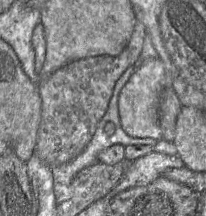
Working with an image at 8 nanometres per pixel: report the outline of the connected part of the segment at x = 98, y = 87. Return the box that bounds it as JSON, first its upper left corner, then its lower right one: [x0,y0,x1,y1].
[34,20,145,167]

